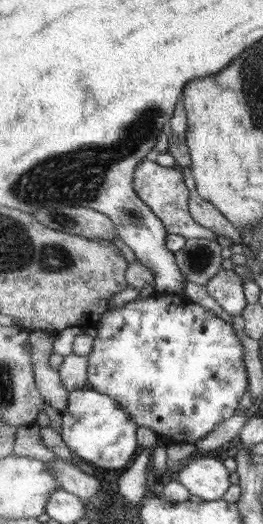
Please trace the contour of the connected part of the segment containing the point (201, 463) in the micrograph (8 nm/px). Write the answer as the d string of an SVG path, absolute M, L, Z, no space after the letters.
M202 456L190 459L175 478L188 488L192 495L201 497L204 502L222 500L222 495L230 487L230 473L220 459Z

